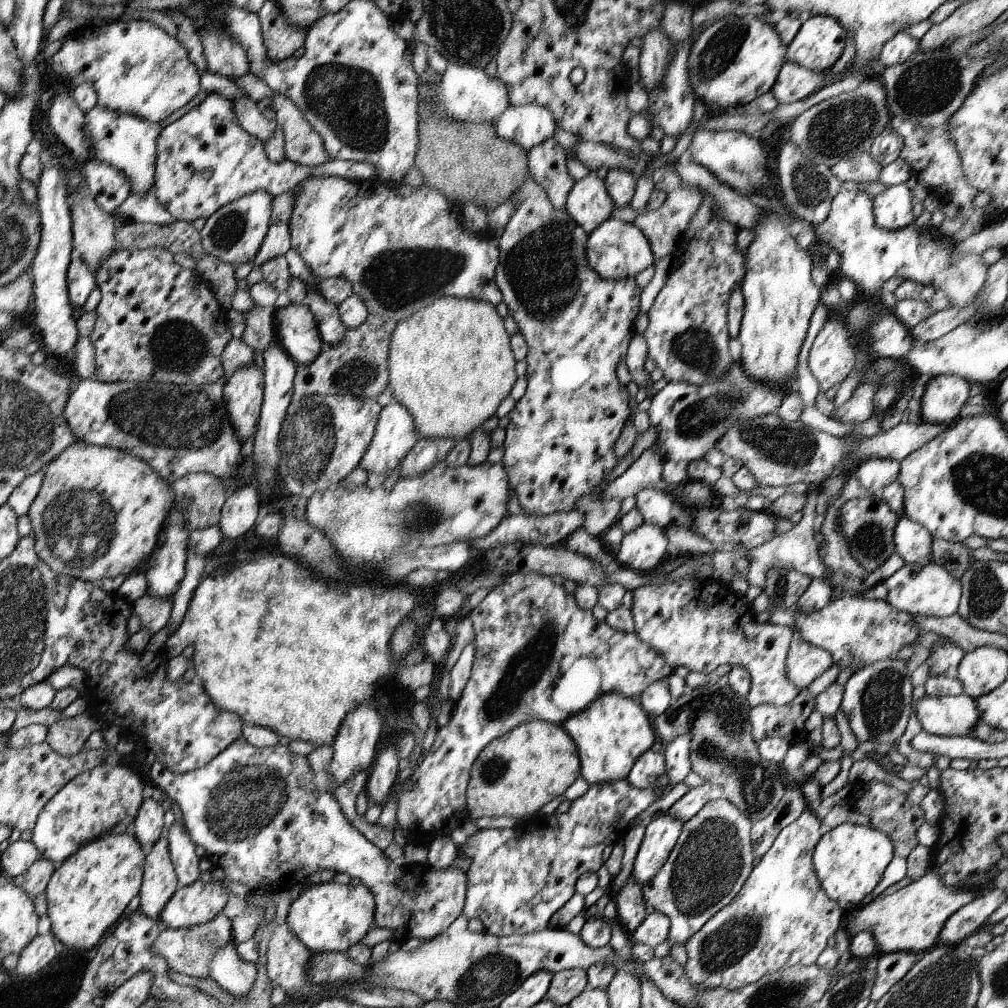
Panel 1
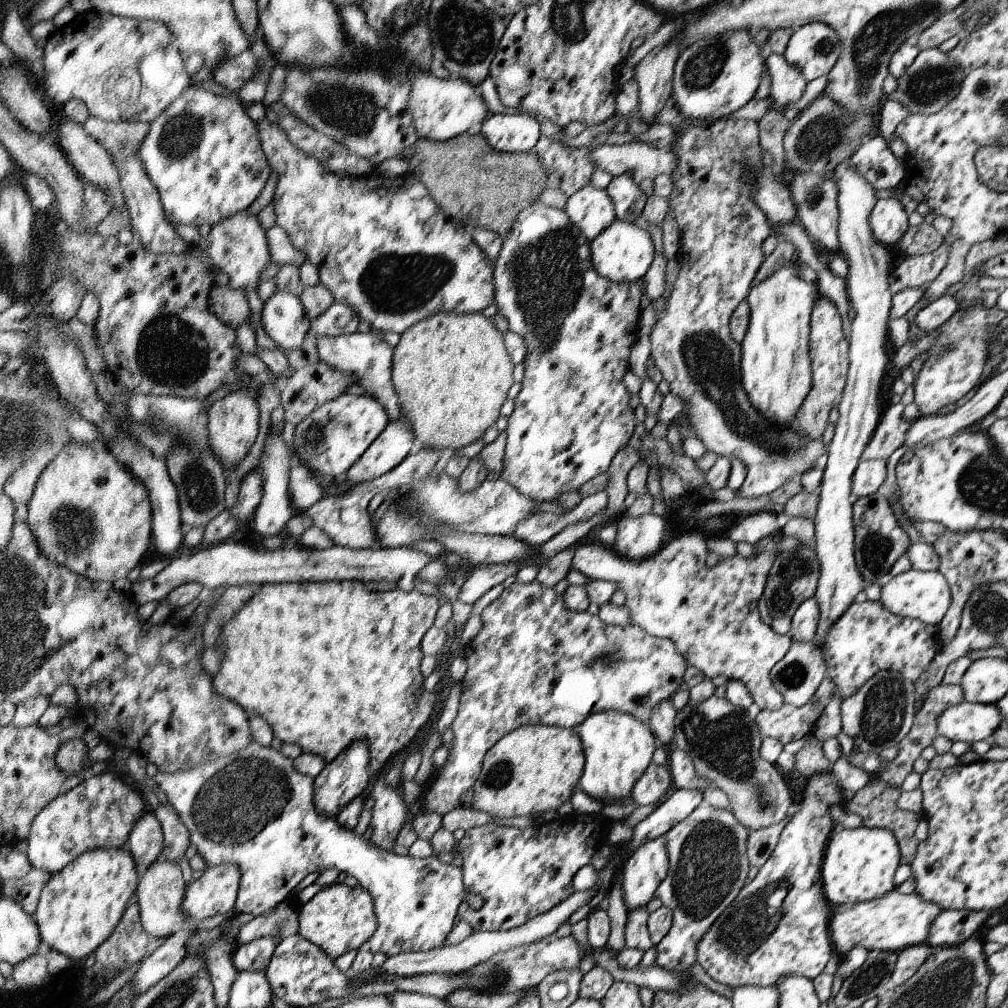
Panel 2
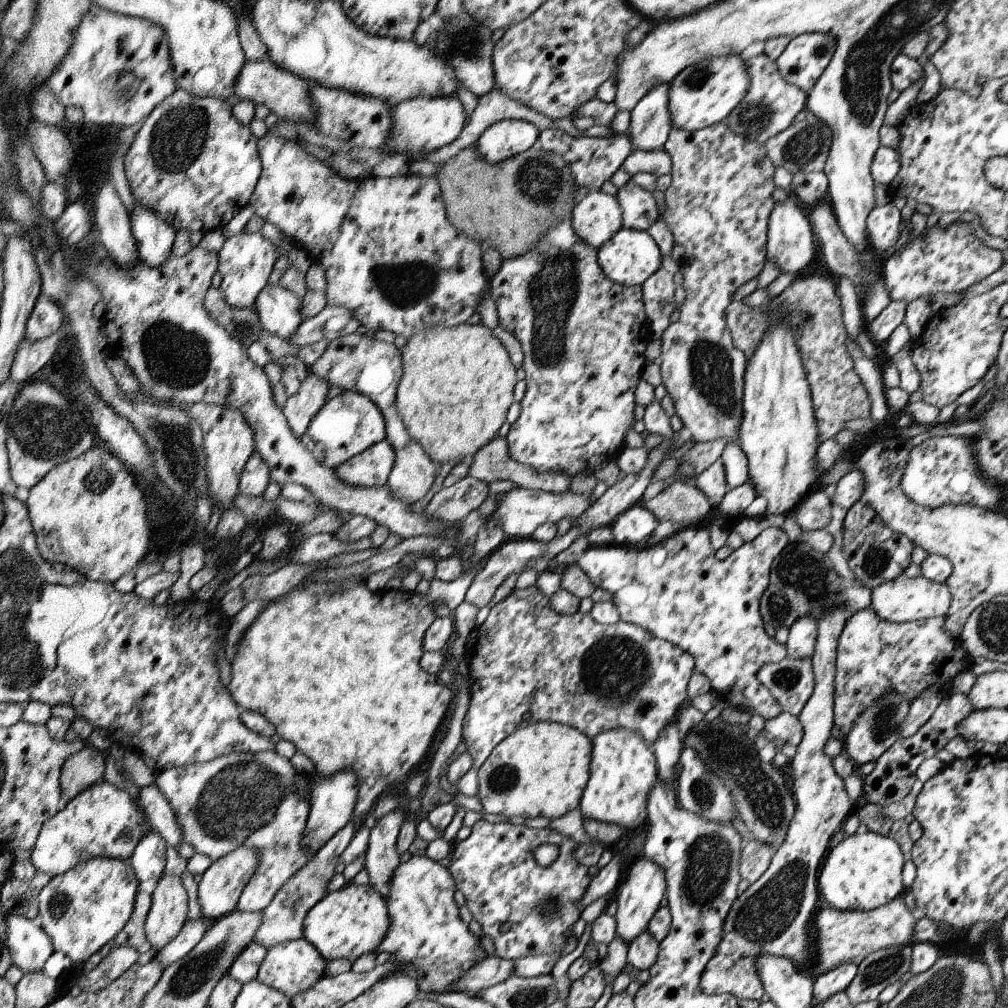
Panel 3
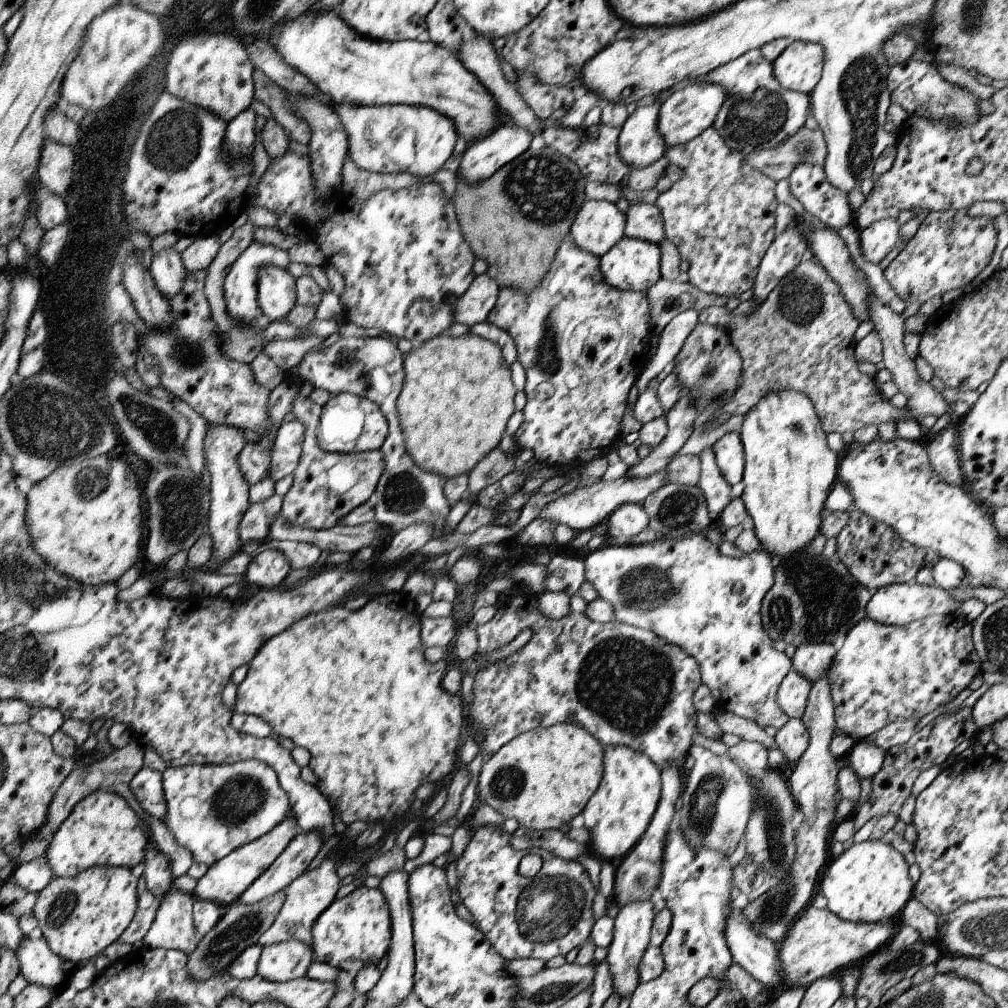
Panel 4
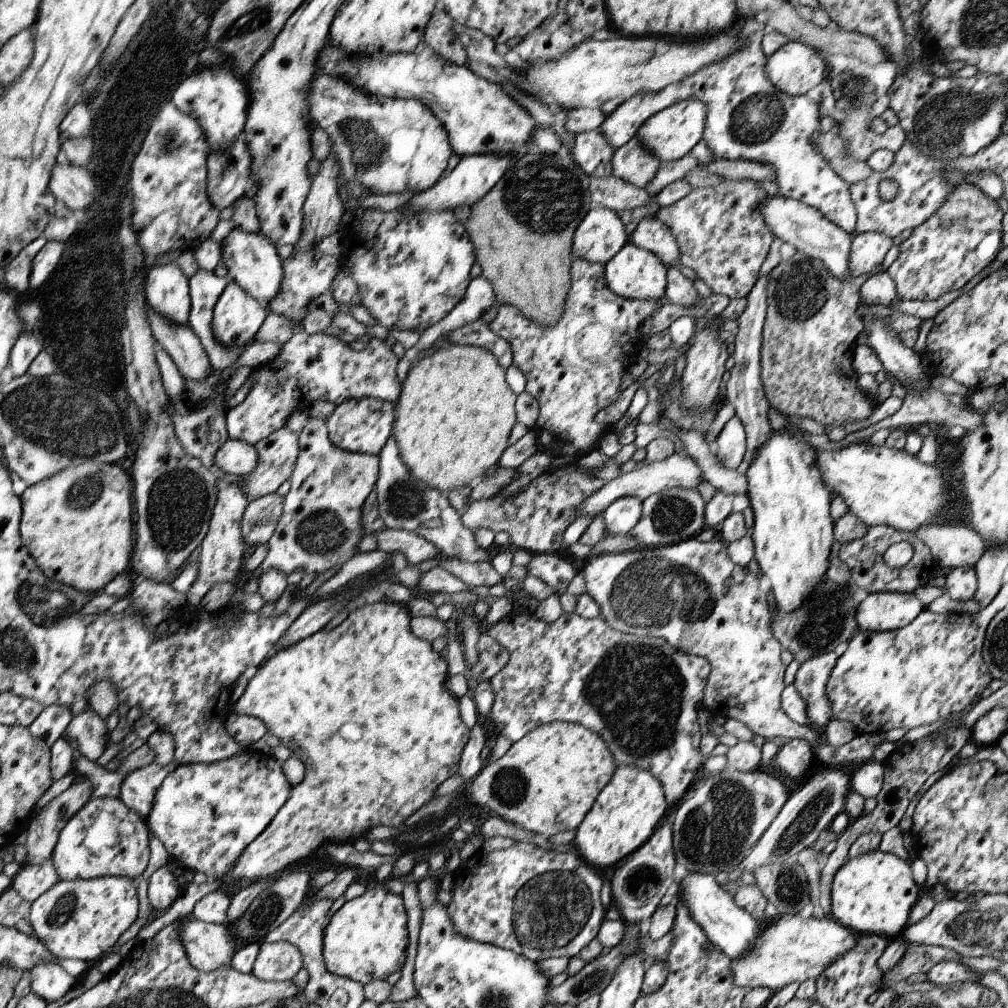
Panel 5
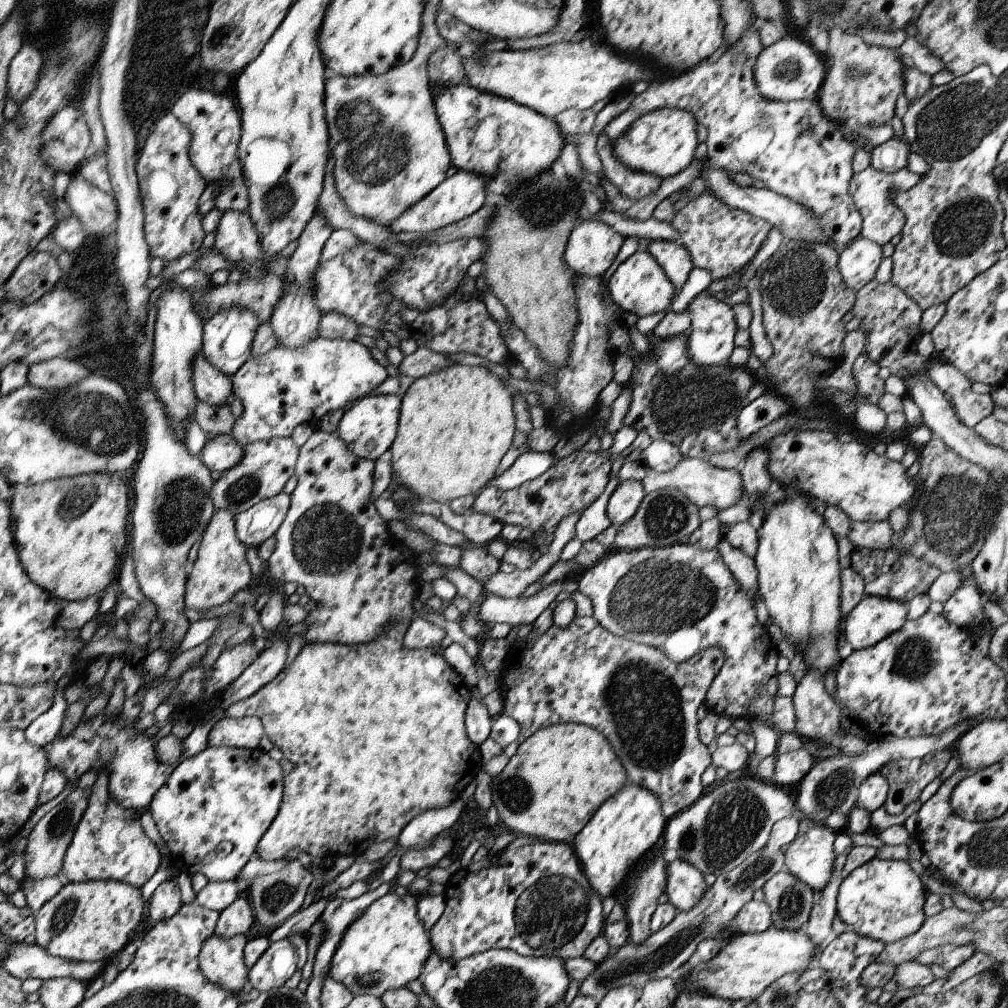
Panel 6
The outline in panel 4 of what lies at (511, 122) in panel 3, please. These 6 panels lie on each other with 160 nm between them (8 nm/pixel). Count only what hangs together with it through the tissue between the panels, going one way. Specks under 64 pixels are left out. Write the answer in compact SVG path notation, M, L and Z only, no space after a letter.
M337 10L327 13L302 14L296 20L274 27L272 40L274 48L281 54L286 64L304 73L334 104L353 105L416 105L436 109L454 124L460 138L466 142L466 150L456 171L456 177L471 187L484 183L506 166L511 160L523 155L531 147L534 135L512 123L501 124L498 116L500 108L494 95L481 80L462 65L458 56L443 45L432 41L379 41L362 36L341 19Z

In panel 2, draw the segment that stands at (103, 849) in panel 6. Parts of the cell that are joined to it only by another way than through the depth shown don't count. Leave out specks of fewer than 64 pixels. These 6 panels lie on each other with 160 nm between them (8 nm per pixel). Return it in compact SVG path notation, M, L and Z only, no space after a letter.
M109 768L57 797L40 812L31 828L26 853L32 868L53 875L88 851L127 848L128 837L144 812L144 800L140 794L136 800L136 791Z

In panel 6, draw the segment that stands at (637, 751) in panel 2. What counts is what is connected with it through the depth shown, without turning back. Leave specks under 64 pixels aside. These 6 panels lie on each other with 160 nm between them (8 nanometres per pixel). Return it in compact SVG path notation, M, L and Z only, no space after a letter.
M626 784L595 812L591 822L576 836L572 847L592 888L602 900L608 899L626 878L630 866L658 842L664 826L667 824L659 797L638 785Z

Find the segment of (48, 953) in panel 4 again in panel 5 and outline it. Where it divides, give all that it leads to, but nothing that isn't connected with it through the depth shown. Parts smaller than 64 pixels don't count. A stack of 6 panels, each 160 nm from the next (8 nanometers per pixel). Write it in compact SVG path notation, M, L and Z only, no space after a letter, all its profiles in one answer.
M58 963L37 964L25 975L31 979L31 992L43 997L48 1004L60 1000L76 984L76 978L68 976Z

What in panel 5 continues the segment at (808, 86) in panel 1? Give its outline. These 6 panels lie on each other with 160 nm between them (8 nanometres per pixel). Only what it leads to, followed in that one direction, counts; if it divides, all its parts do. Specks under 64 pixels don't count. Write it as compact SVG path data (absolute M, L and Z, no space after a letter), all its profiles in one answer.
M749 18L743 20L743 27L741 28L741 36L745 43L741 49L738 49L736 52L727 55L727 57L715 63L708 63L705 67L700 68L699 71L696 71L693 75L684 77L678 82L673 82L667 87L664 87L662 91L655 93L638 93L634 96L631 96L630 99L626 99L624 102L621 102L609 115L605 115L605 120L599 126L603 135L607 138L607 141L610 143L610 146L613 146L614 149L624 146L632 137L635 136L638 127L653 114L656 114L659 110L665 109L674 103L694 99L703 101L707 105L707 120L706 126L704 127L703 139L706 141L706 144L709 145L711 151L715 153L715 156L718 159L726 159L729 161L745 160L753 161L754 163L760 163L765 165L770 165L775 172L774 182L777 184L778 192L777 194L783 197L790 197L814 208L817 208L830 222L833 222L837 227L840 227L843 231L848 232L848 234L855 234L855 226L857 223L857 212L854 206L854 201L852 200L849 188L850 185L837 173L834 172L834 169L828 164L828 161L825 160L823 154L819 151L819 146L817 145L817 139L821 135L821 125L820 125L820 110L818 109L819 103L816 103L813 99L808 97L808 95L789 95L785 92L782 92L779 88L776 88L771 80L767 76L767 55L763 51L763 36L765 35L765 23L762 18Z

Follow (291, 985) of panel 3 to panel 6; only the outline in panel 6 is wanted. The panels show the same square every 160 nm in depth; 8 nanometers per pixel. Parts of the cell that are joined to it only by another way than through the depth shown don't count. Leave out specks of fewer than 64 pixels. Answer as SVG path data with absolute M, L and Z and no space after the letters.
M288 939L272 943L258 962L250 969L250 988L263 993L284 987L286 981L296 972L298 957Z

